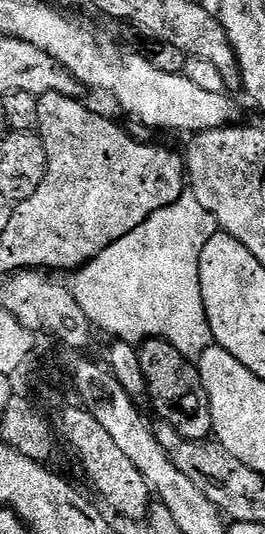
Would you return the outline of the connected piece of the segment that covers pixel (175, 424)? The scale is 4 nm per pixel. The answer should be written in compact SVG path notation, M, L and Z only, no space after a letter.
M145 339L138 350L148 387L146 399L156 410L155 418L176 429L183 440L207 440L213 434L212 414L199 366L165 339Z

